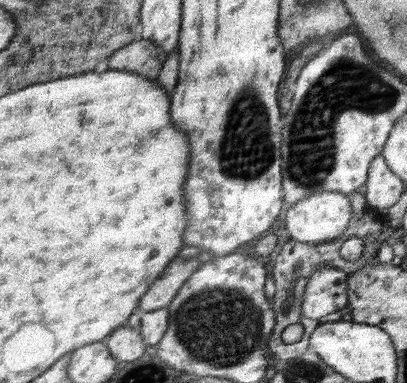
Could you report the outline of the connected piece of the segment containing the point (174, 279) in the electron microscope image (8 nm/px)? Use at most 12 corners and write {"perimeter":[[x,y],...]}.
{"perimeter":[[177,257],[144,296],[141,314],[167,308],[200,268]]}

